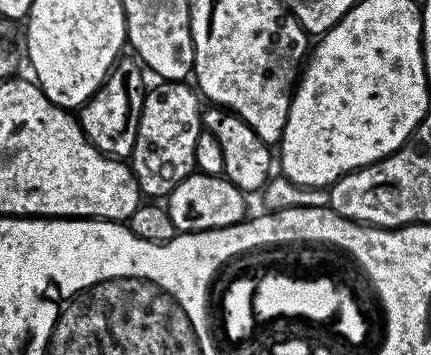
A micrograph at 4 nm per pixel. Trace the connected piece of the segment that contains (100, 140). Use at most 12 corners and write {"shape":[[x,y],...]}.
{"shape":[[137,70],[112,71],[78,110],[84,135],[130,158],[145,88]]}

